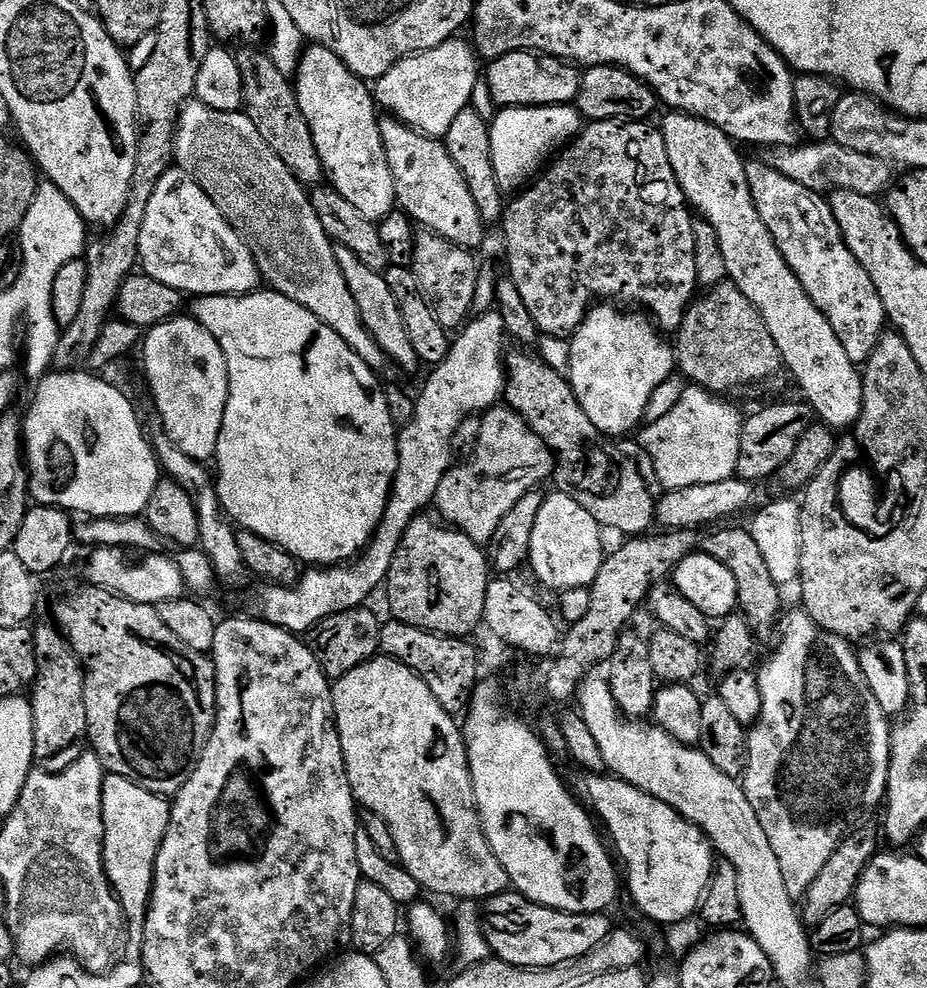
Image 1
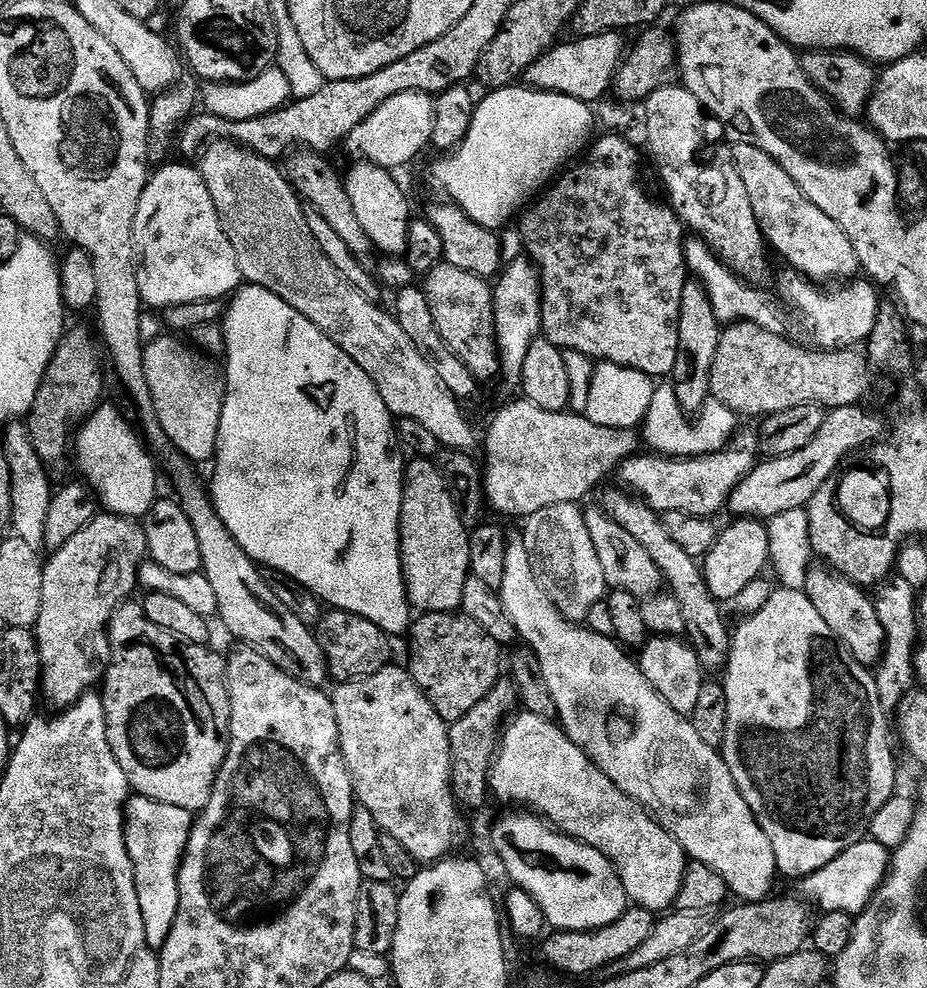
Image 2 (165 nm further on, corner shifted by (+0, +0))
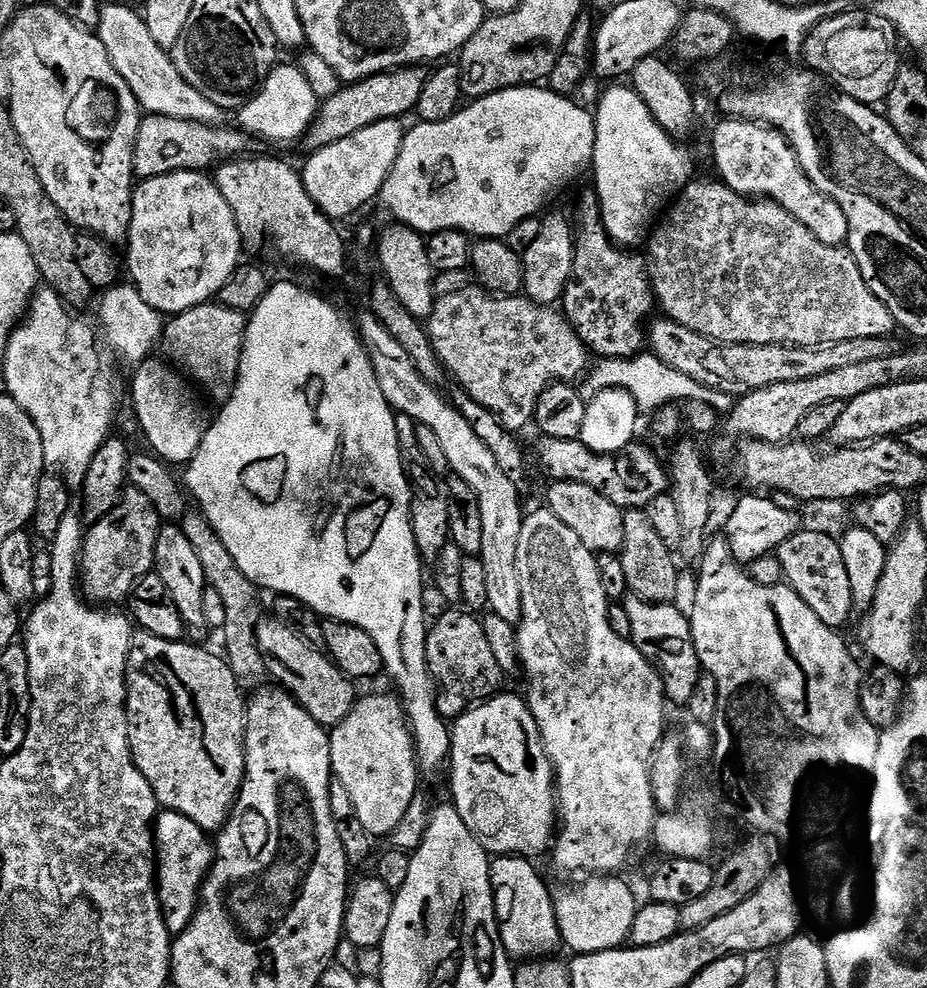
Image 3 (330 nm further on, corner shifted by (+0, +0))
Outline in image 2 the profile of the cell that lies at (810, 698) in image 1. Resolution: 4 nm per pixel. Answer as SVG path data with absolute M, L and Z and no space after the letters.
M781 587L773 591L770 602L766 602L766 606L758 610L758 614L741 619L739 623L737 628L735 626L731 629L732 645L728 663L722 669L722 683L726 690L726 734L722 745L722 755L726 766L730 766L730 774L742 798L746 798L746 806L750 806L766 838L770 838L777 873L781 877L803 878L822 870L822 866L834 862L838 854L842 854L850 846L865 839L869 835L873 818L881 810L883 804L897 791L896 760L892 757L892 744L888 741L890 720L884 707L880 705L875 675L850 655L840 639L832 633L830 626L826 626L822 614L814 610L814 602L810 602L805 592Z

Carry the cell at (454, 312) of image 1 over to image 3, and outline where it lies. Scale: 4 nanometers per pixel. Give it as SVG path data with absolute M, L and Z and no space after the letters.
M469 286L466 289L458 291L458 293L448 294L445 297L437 299L432 305L432 313L428 315L426 321L428 336L432 340L434 350L438 354L440 361L444 363L447 375L452 376L457 385L464 388L466 394L470 396L474 402L478 402L479 406L484 406L501 423L501 425L513 433L519 433L519 428L524 428L533 423L536 407L538 406L538 398L545 390L554 382L576 382L581 379L589 371L590 353L588 348L578 339L575 330L571 328L568 321L564 319L563 311L557 310L552 306L541 306L533 303L532 300L519 296L497 296L491 292L485 292L479 286Z

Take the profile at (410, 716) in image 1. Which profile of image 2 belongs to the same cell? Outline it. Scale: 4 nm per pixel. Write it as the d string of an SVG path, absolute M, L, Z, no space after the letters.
M389 666L378 670L378 674L337 683L336 692L331 693L334 718L338 718L340 749L359 807L370 810L381 832L398 838L417 862L427 866L445 859L455 844L463 840L465 843L466 816L452 797L449 725L444 723L438 710L430 706L426 694L422 694L407 667L396 667Z

